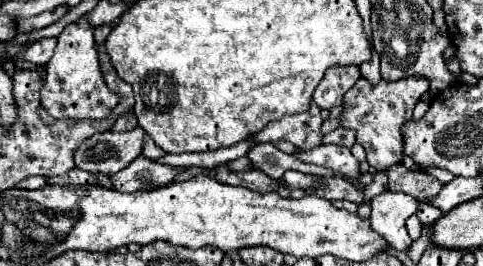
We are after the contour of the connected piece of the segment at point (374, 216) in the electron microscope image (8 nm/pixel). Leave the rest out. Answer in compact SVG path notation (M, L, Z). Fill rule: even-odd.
M389 192L371 198L371 228L389 240L395 250L407 250L411 238L405 230L405 220L415 214L417 200L409 194Z

